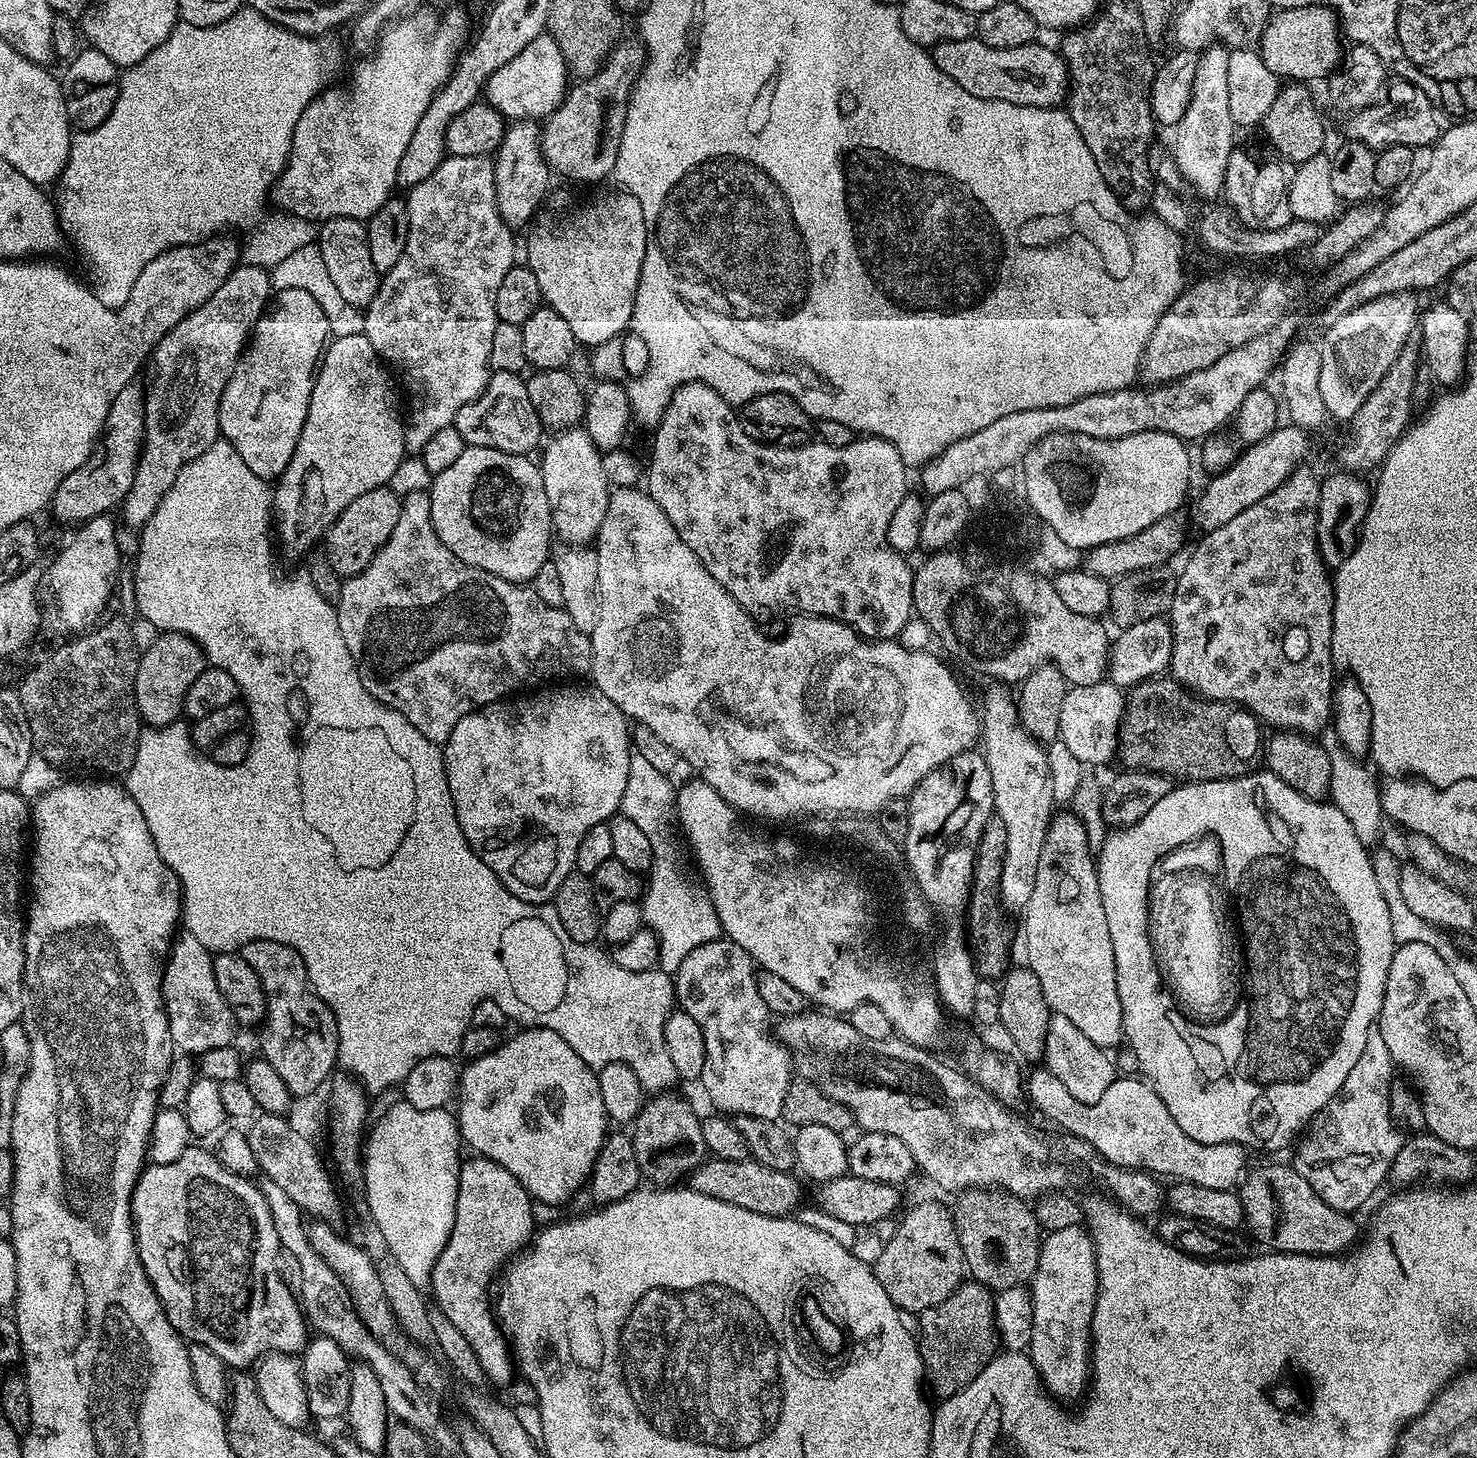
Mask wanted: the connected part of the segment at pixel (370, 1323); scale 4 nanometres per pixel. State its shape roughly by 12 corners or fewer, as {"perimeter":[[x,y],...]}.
{"perimeter":[[313,1221],[314,1251],[347,1286],[382,1342],[398,1334],[381,1276],[364,1248]]}

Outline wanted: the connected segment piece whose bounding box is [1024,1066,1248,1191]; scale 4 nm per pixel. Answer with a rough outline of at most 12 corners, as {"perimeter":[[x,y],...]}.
{"perimeter":[[1044,1066],[1025,1095],[1109,1164],[1231,1191],[1247,1149],[1202,1144],[1139,1077],[1079,1102]]}

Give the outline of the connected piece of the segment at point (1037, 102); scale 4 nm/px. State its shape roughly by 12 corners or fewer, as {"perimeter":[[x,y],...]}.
{"perimeter":[[942,42],[932,61],[983,100],[1055,108],[1068,65],[1041,42]]}

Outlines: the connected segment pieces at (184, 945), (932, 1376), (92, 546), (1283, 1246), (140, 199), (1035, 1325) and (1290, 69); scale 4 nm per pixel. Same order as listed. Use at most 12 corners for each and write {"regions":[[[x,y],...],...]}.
{"regions":[[[188,931],[165,961],[173,1045],[199,1056],[233,1045],[213,953]],[[961,1282],[919,1313],[926,1384],[970,1386],[997,1355],[996,1302]],[[105,514],[79,525],[48,572],[68,634],[95,625],[120,572]],[[1295,1167],[1243,1177],[1244,1224],[1265,1249],[1339,1256],[1357,1243]],[[177,23],[54,192],[107,308],[260,212],[332,72]],[[1047,1233],[1026,1352],[1043,1391],[1090,1388],[1096,1243]],[[1324,3],[1279,9],[1258,41],[1288,82],[1342,64],[1340,17]]]}

